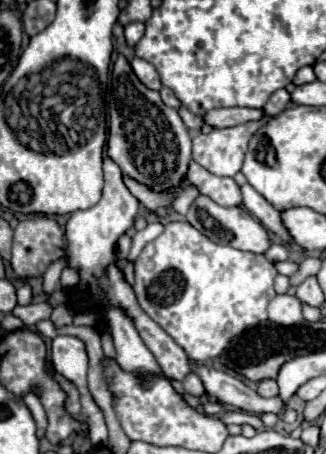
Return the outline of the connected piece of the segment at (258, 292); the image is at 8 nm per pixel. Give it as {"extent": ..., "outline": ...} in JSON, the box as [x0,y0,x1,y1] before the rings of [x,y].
{"extent":[137,222,303,362],"outline":[[[169,222],[159,238],[147,244],[137,258],[137,302],[143,312],[155,320],[195,362],[217,358],[237,336],[251,330],[255,324],[268,322],[267,304],[271,302],[271,320],[275,324],[291,326],[303,320],[301,302],[297,296],[275,296],[273,280],[277,276],[275,264],[261,254],[241,252],[231,246],[211,242],[189,222]]]}

